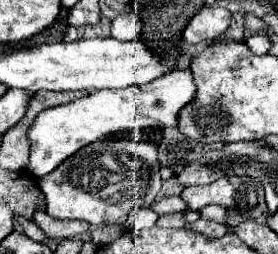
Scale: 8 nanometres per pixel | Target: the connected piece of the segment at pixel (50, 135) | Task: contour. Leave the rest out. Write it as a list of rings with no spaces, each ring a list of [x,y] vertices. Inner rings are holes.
[[[180,66],[144,86],[130,86],[122,90],[98,90],[70,104],[46,108],[36,116],[28,130],[28,142],[32,150],[28,170],[36,178],[42,178],[48,172],[56,170],[68,156],[88,146],[90,142],[104,138],[106,134],[114,134],[120,130],[140,130],[150,126],[176,126],[180,108],[184,108],[194,98],[194,94],[196,86],[192,80],[190,66]]]

